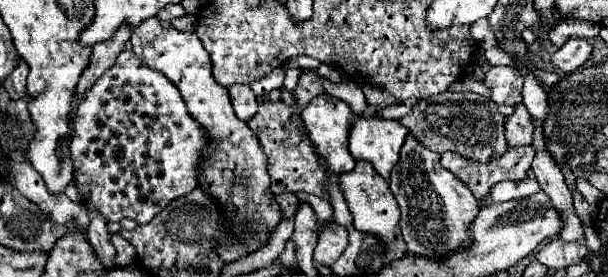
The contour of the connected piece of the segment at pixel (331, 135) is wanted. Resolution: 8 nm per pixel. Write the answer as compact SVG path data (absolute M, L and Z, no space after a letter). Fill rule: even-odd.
M319 95L315 97L301 113L301 119L303 119L303 125L307 129L307 135L315 147L315 151L325 159L325 165L335 173L335 175L341 175L341 173L347 173L355 167L355 159L351 157L349 153L349 147L347 147L347 137L349 137L349 127L351 123L357 119L349 105L345 101L327 101L325 95Z

